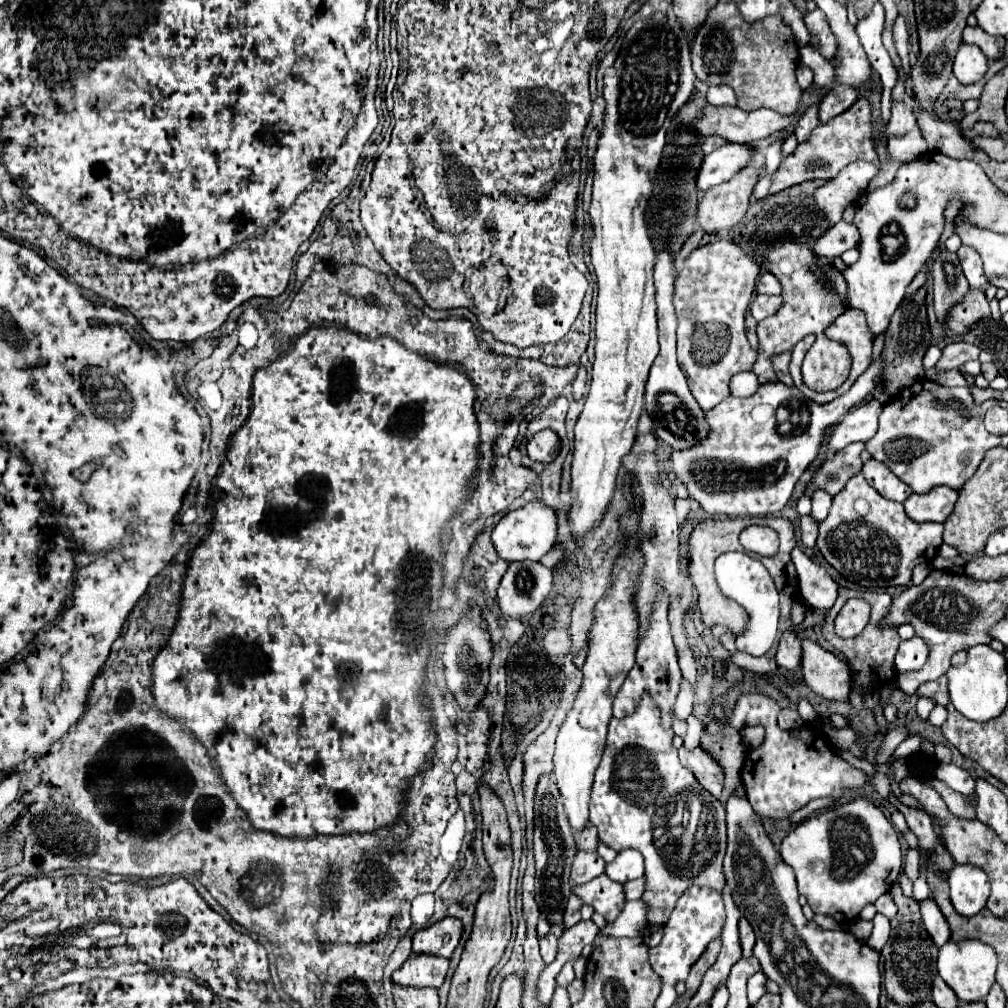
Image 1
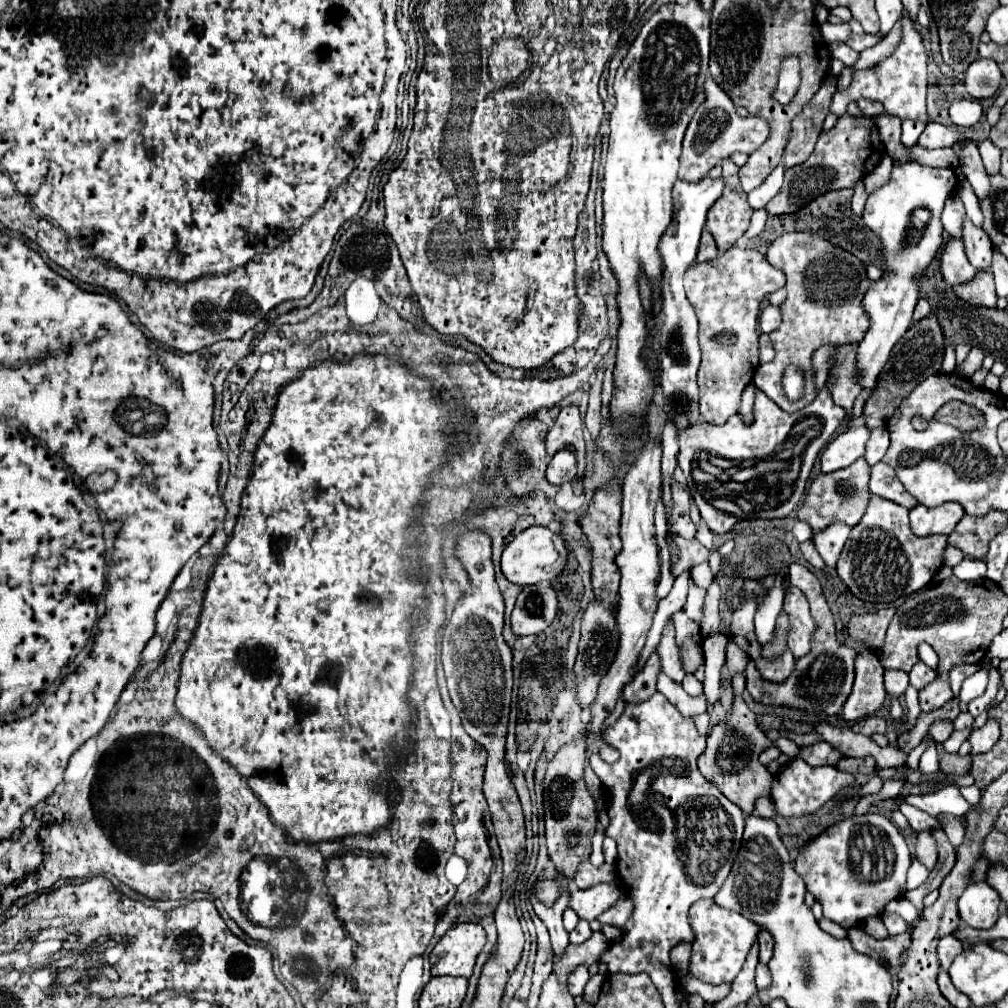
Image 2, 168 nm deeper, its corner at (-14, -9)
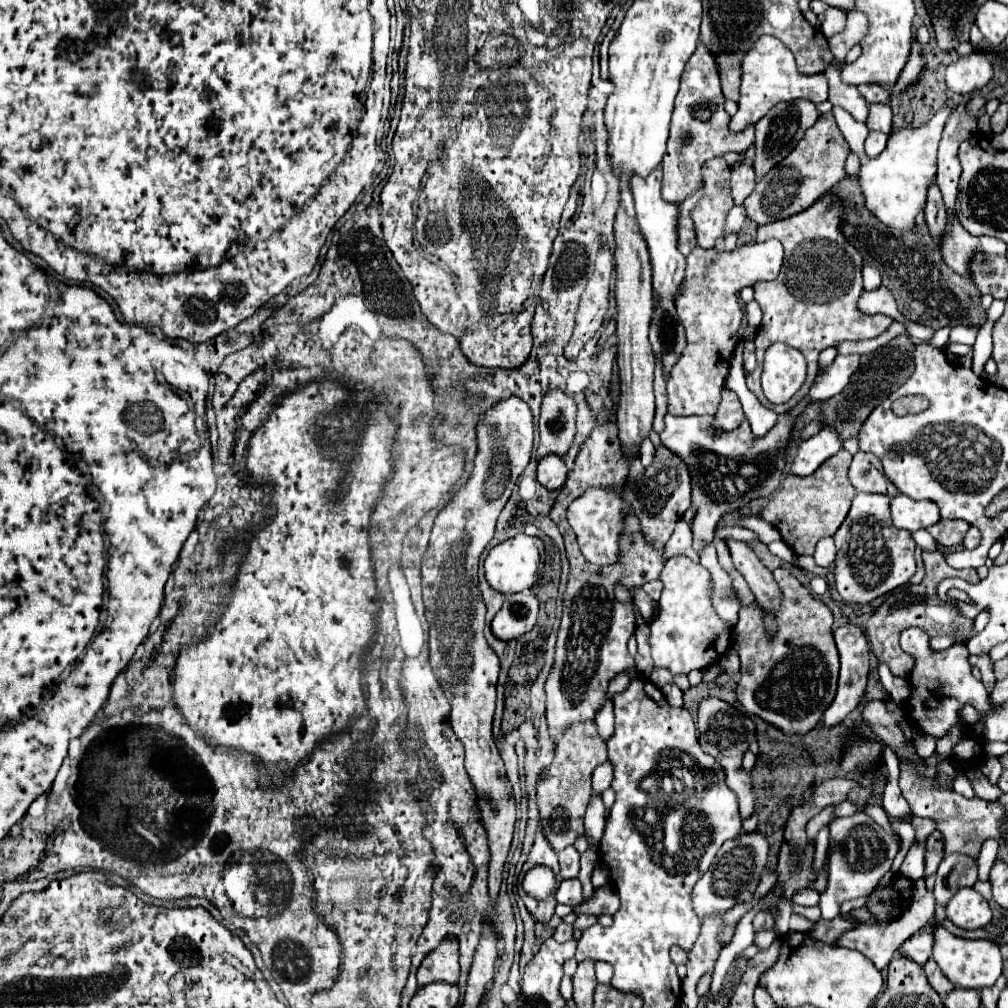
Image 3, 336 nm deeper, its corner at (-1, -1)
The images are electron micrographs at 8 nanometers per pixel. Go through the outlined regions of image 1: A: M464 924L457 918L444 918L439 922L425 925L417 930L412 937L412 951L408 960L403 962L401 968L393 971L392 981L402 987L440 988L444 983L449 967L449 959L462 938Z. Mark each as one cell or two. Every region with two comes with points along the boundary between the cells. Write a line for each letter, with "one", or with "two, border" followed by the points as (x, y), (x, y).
A: two, border (413, 953), (436, 954), (448, 959)

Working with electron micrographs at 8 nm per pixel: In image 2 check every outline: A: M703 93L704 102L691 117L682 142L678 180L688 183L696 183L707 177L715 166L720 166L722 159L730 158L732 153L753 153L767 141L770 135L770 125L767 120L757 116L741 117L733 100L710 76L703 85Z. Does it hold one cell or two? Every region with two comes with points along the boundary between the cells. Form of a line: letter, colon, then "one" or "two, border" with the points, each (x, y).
A: one

